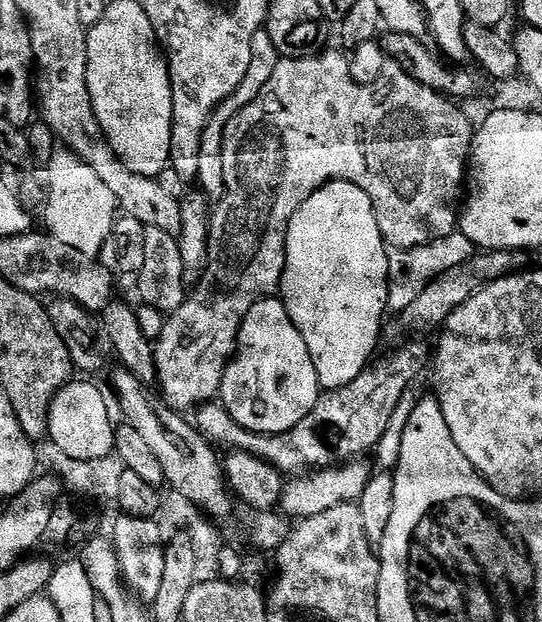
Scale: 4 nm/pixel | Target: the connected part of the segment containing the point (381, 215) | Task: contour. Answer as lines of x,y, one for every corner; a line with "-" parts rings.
333,47
314,54
313,57
282,57
276,71
272,71
272,79
264,83
264,91
224,131
224,183
226,194
213,206
210,214
210,237
208,243
208,267
202,272
198,284
189,290
186,302
175,313
166,317
164,331
160,331
160,339
153,342
154,358
156,359
156,389
164,402
165,408
175,411
190,411
199,405
213,402
221,394
222,380
226,374
228,362
234,356
238,344
238,332
252,307
265,297
273,297
282,288
282,272
286,266
286,236
288,223
298,208
312,196
317,189
324,187
329,181
350,181
368,199
372,199
372,207
376,211
376,219
380,227
380,235
391,250
415,249
418,245
427,245
436,239
444,239
444,235
452,235
458,229
460,216
460,198
464,193
464,182
468,176
468,158
470,144
474,141
475,126
470,126
466,113
457,109
453,100
443,94
432,91
432,87
424,87
424,83
416,83
412,75
408,75
402,66
387,64
384,75
371,85
361,85
352,79
350,74
350,58
345,52
337,53

